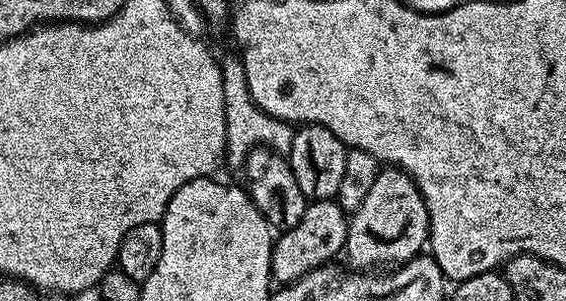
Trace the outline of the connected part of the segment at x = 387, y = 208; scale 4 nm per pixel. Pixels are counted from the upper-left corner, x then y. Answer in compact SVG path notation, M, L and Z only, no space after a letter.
M389 165L379 170L368 197L349 216L346 225L344 259L353 270L363 273L390 269L413 259L427 246L430 218L424 197L407 171Z

